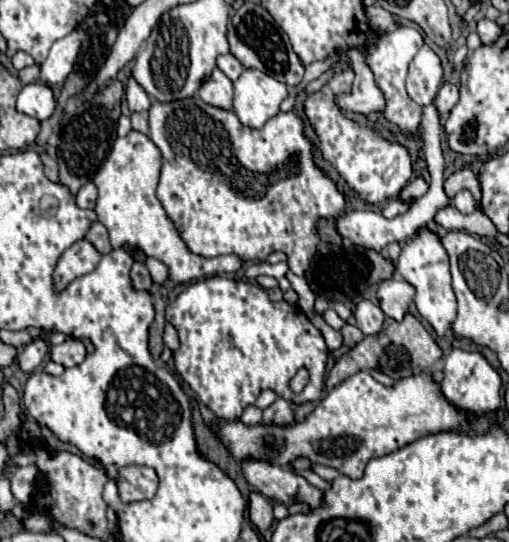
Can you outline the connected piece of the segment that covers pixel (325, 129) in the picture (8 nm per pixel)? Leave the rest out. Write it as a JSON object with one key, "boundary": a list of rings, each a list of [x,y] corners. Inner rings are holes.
{"boundary":[[[352,69],[334,75],[330,83],[326,83],[318,93],[308,95],[304,113],[312,121],[316,135],[320,137],[322,155],[338,169],[338,173],[348,181],[348,185],[366,201],[366,203],[386,203],[394,201],[402,187],[408,183],[412,175],[410,155],[402,145],[394,145],[386,139],[382,139],[376,131],[364,129],[358,123],[344,117],[344,111],[340,111],[334,103],[336,93],[344,93],[350,89],[352,83]]]}

